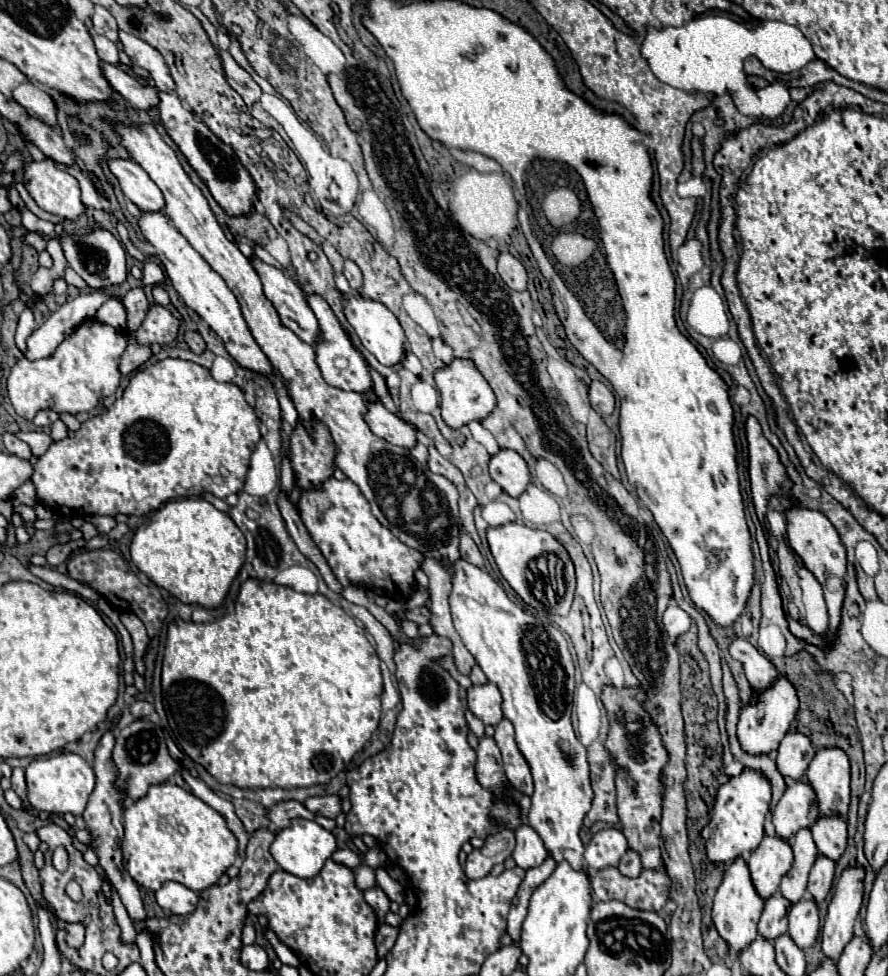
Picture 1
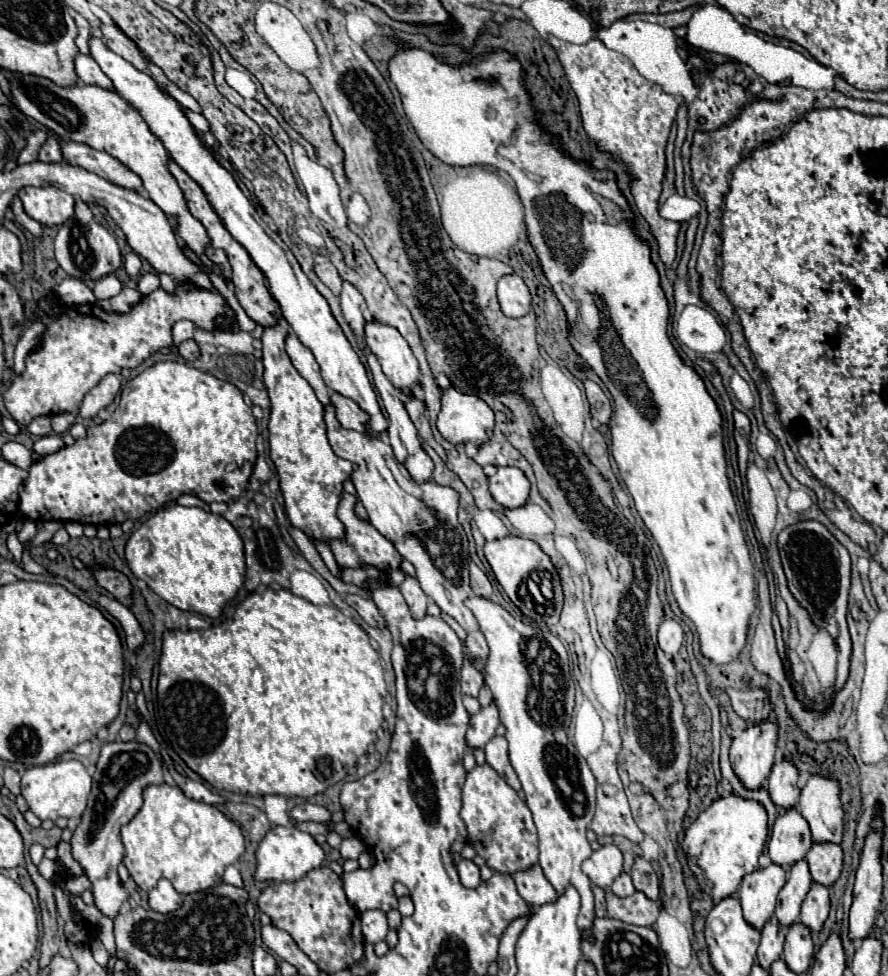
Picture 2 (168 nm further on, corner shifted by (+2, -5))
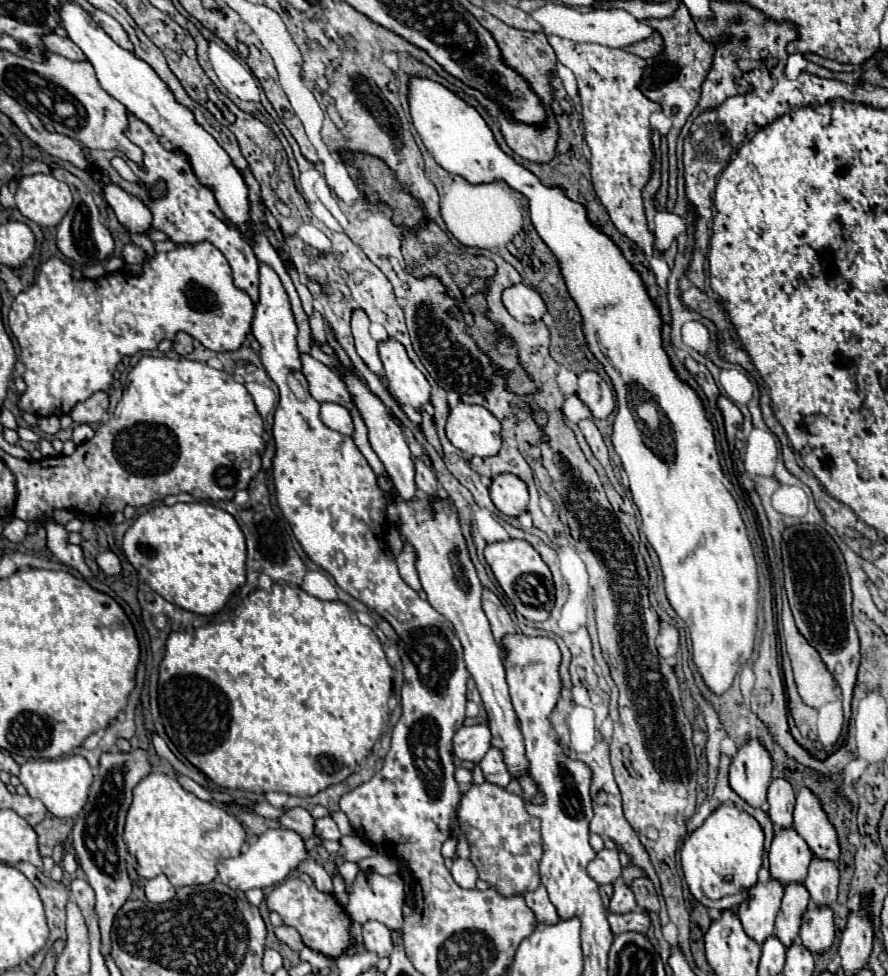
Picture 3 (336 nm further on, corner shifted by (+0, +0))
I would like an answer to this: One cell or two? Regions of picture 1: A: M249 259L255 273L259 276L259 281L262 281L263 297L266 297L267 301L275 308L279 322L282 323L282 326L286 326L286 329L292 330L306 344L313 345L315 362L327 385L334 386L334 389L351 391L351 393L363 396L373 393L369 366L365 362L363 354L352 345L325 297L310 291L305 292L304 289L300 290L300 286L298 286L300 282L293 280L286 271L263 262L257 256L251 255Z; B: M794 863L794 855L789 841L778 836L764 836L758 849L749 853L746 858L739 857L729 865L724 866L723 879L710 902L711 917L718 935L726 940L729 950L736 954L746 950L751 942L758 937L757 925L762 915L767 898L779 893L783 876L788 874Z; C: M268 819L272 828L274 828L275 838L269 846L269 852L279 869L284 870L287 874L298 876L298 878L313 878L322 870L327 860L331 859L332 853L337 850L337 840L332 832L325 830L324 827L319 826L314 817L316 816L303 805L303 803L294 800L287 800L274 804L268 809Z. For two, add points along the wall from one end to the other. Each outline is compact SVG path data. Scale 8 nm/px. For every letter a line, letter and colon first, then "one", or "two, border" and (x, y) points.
A: two, border (304, 291), (303, 295), (306, 304), (315, 317), (318, 327), (318, 338), (313, 345)
B: two, border (746, 858), (744, 862), (747, 865), (750, 881), (757, 894), (764, 901)
C: two, border (313, 821), (303, 817), (295, 817), (288, 825), (274, 830)

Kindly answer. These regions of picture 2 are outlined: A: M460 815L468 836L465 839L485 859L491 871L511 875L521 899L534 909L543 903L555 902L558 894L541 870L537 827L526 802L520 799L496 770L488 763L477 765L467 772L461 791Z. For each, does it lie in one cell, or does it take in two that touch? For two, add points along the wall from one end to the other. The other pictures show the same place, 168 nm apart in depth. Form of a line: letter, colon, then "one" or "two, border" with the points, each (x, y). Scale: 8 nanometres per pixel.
A: two, border (537, 862), (534, 862), (526, 869), (516, 870), (511, 875)

